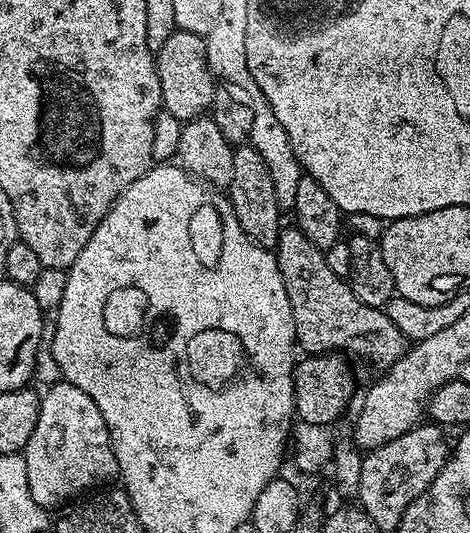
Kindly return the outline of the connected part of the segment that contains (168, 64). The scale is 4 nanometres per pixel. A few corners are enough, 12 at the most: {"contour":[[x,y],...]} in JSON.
{"contour":[[175,30],[155,53],[161,106],[200,119],[215,76],[206,36]]}

